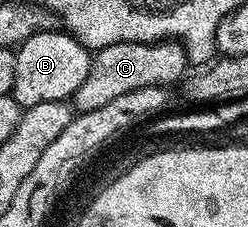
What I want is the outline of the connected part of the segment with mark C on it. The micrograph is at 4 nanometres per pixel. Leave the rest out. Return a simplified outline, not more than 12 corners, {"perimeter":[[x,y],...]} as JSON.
{"perimeter":[[174,39],[113,43],[92,56],[73,105],[81,113],[184,80]]}

